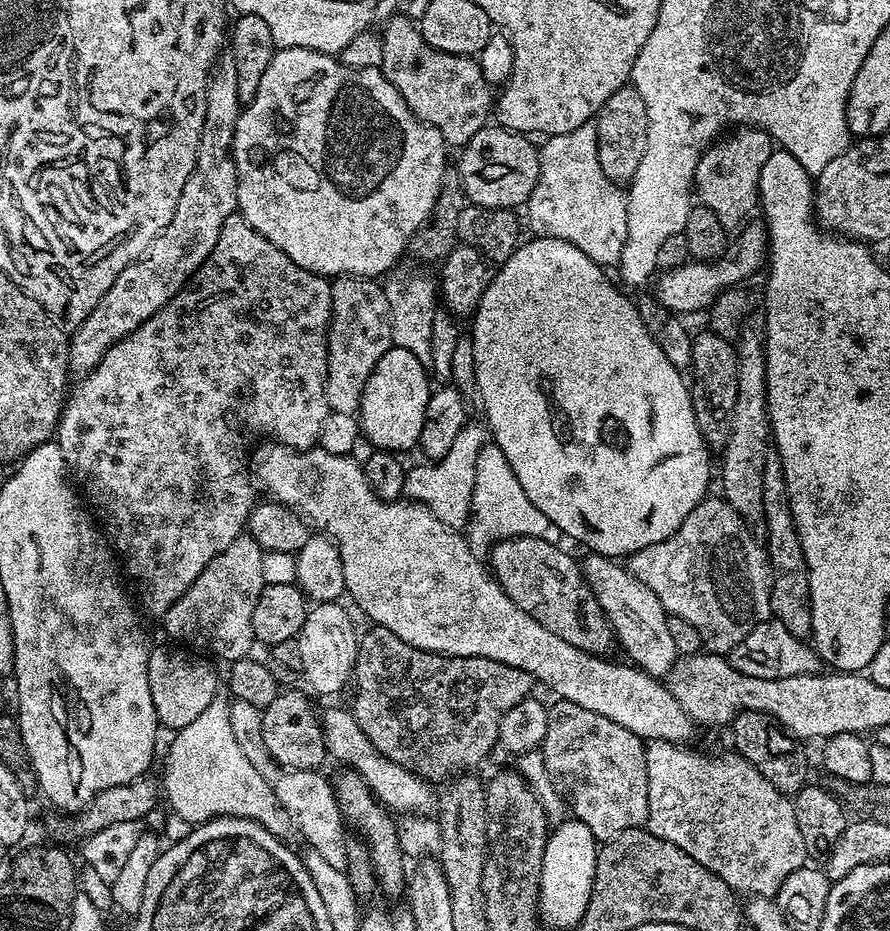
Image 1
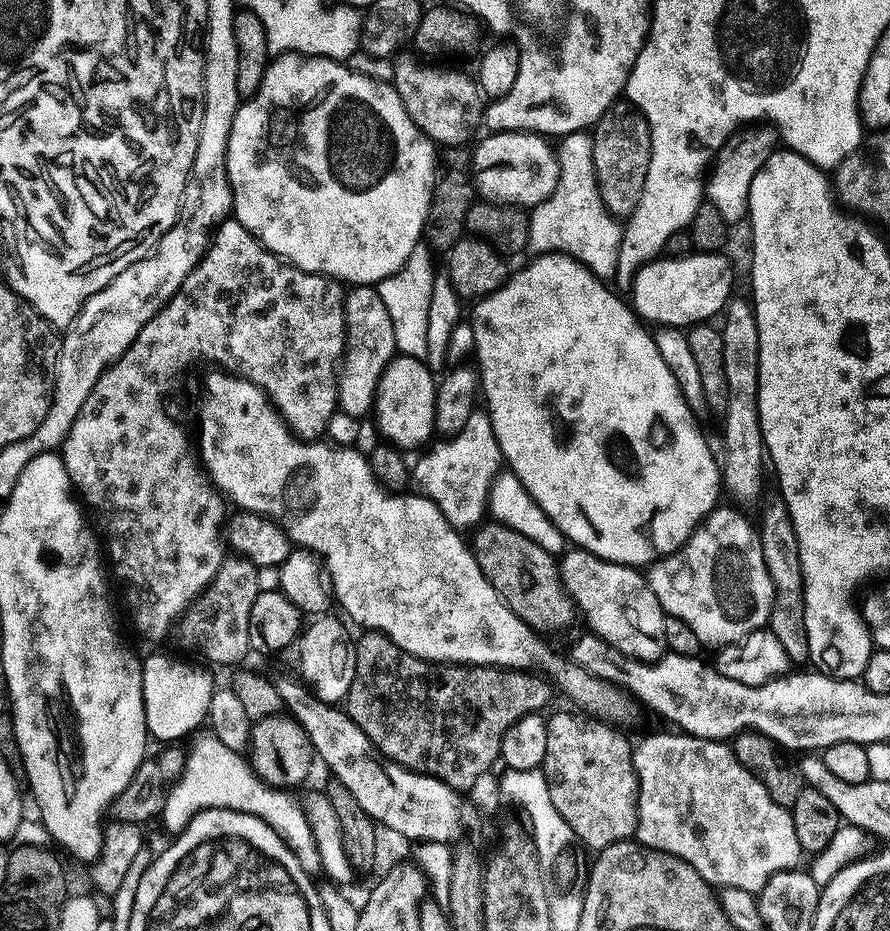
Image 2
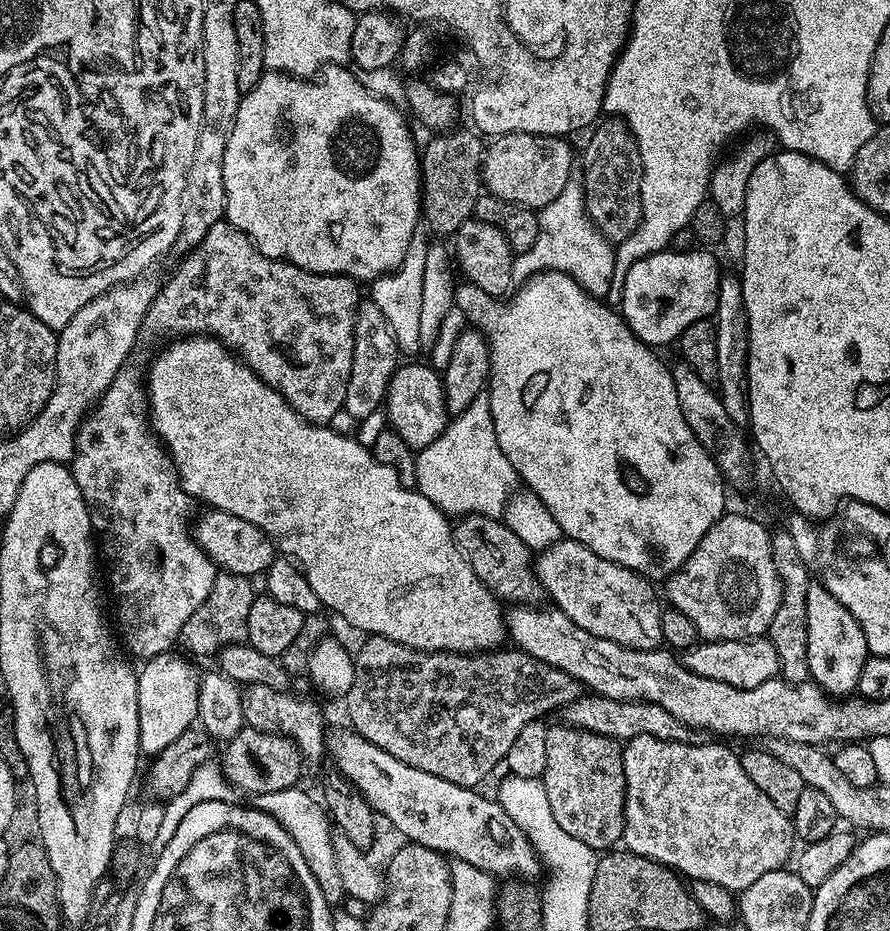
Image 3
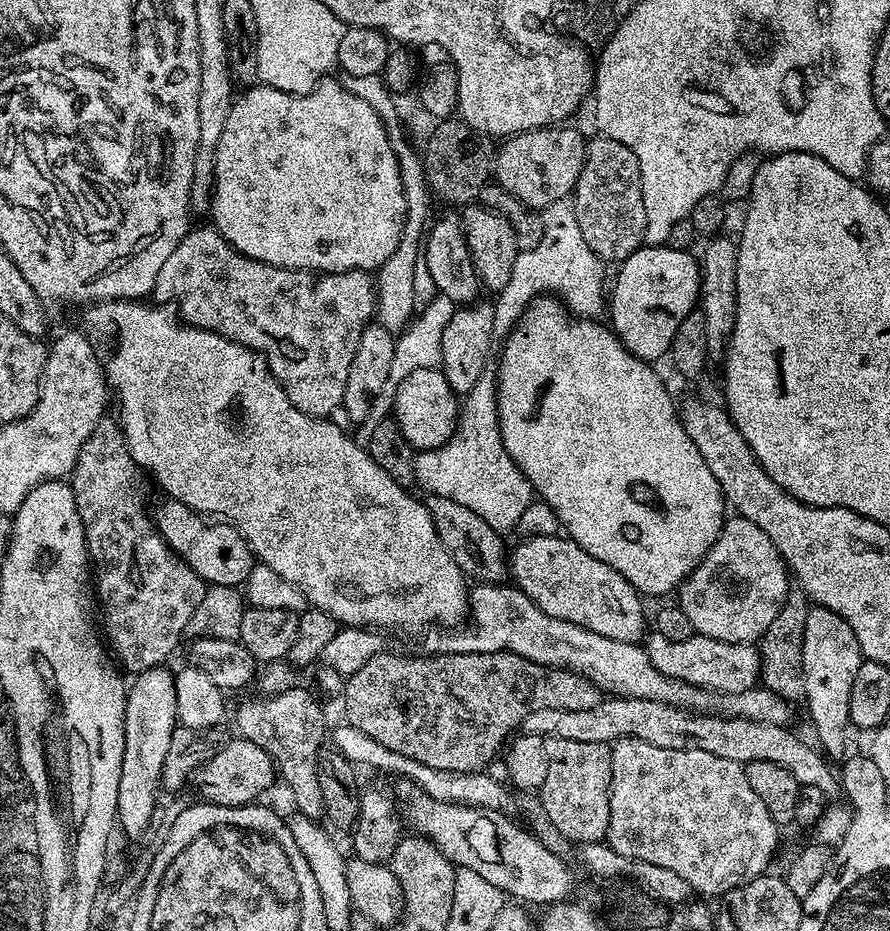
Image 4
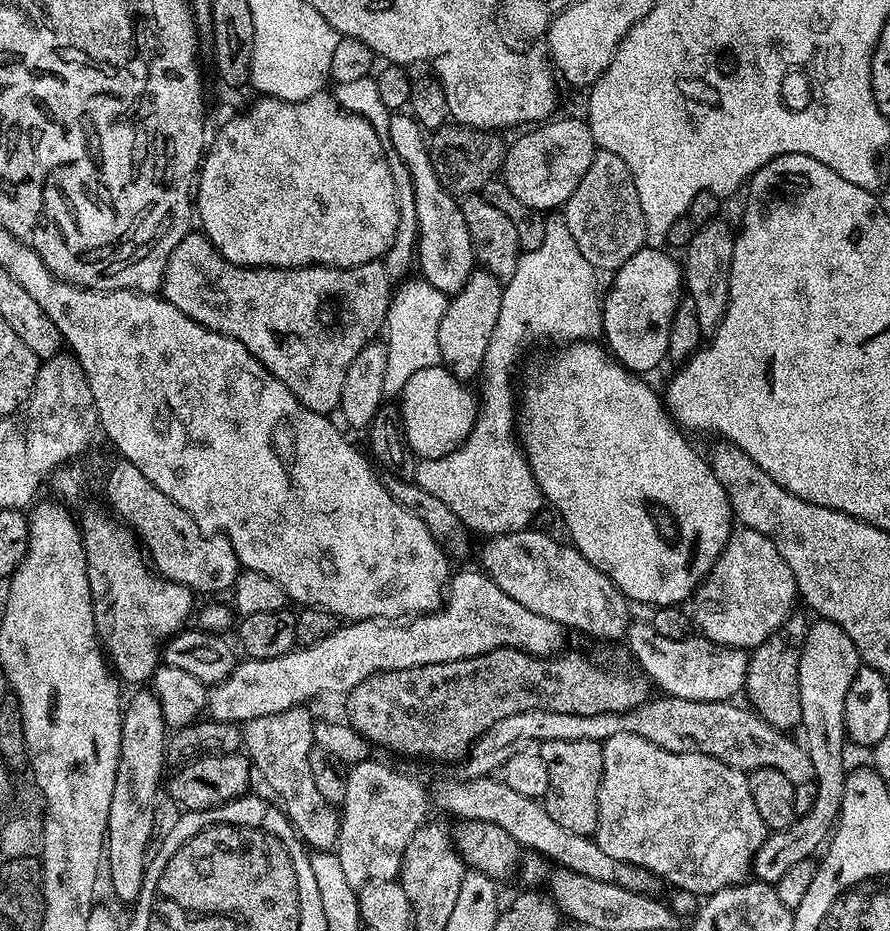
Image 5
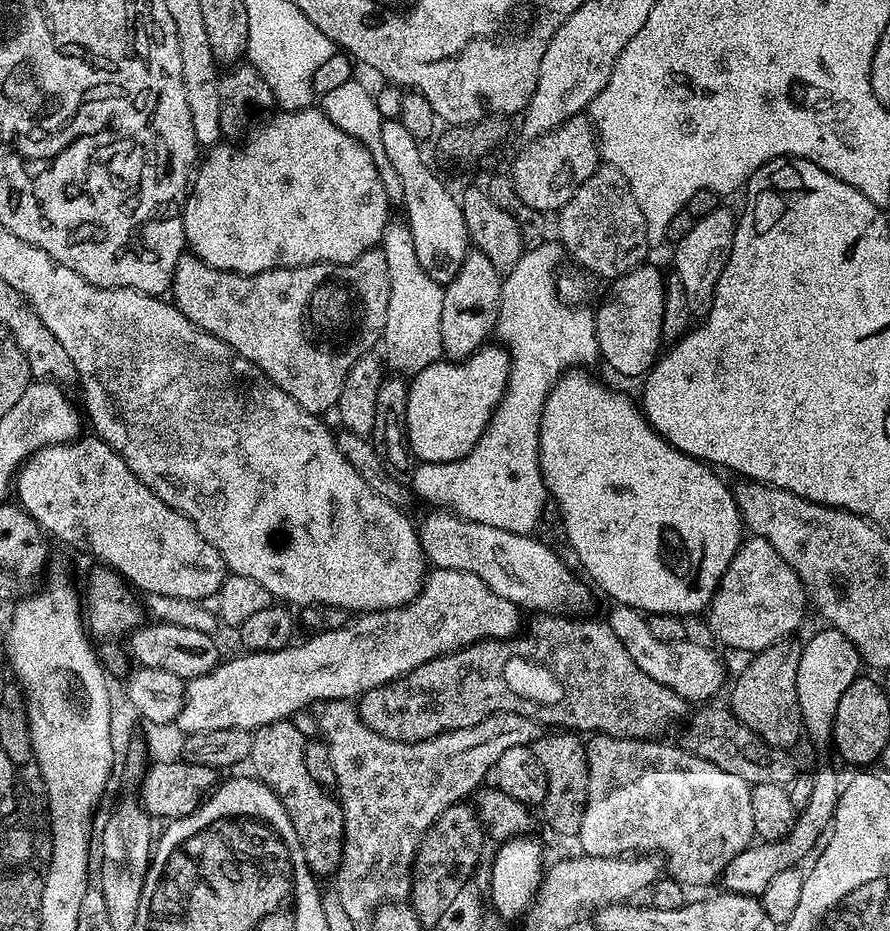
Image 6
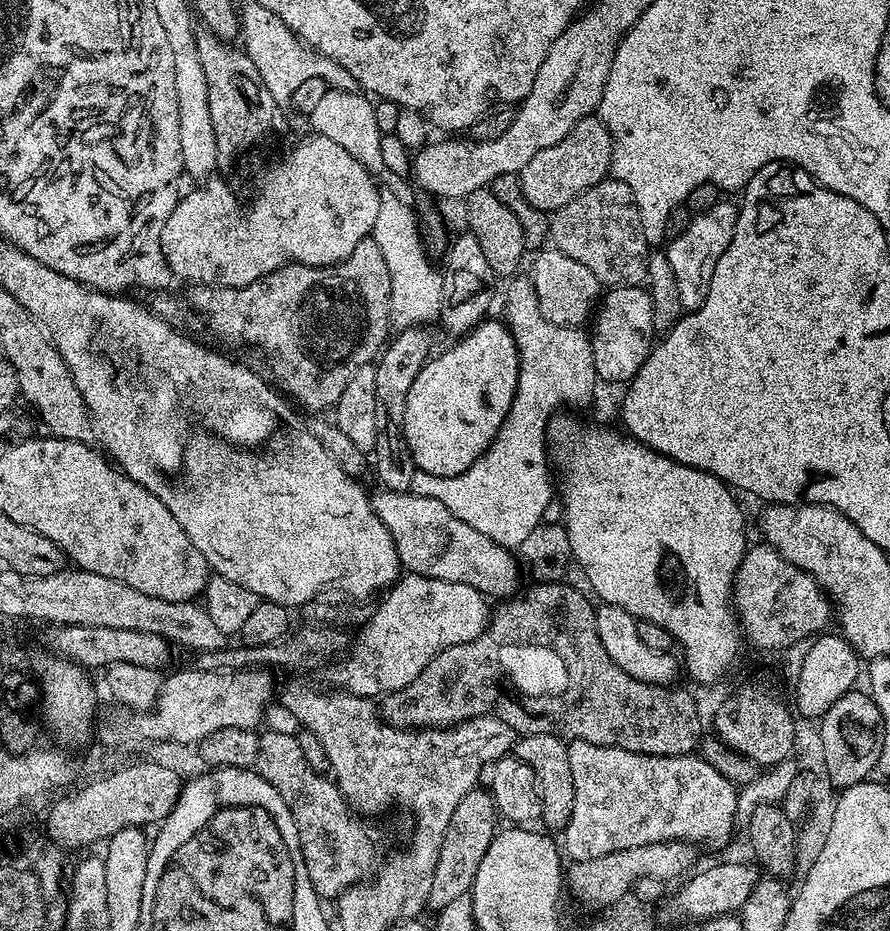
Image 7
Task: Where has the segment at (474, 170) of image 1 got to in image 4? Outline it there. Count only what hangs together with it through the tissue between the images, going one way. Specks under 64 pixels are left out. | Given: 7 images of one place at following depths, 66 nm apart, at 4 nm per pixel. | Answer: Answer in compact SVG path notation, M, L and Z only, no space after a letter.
M568 127L535 128L507 137L494 156L495 183L510 190L510 194L514 194L514 198L523 204L537 210L571 197L584 165L586 136L578 129Z

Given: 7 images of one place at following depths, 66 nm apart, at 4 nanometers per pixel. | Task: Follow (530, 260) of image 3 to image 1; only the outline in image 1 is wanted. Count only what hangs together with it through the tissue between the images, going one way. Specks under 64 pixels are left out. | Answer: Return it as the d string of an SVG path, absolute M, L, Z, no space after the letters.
M589 122L582 126L578 126L578 130L570 130L566 134L547 137L543 143L544 145L541 143L538 148L540 153L540 178L536 183L534 190L530 194L530 198L526 205L526 211L528 211L528 220L526 216L527 227L529 224L529 226L533 228L533 233L535 233L536 236L553 236L559 240L565 240L571 244L576 244L578 246L578 250L582 250L582 254L586 254L595 264L601 266L609 266L608 264L612 264L612 266L619 265L620 251L627 242L628 198L625 189L613 184L611 180L608 180L606 178L606 174L602 170L600 158L598 156L598 146L596 145L595 123Z

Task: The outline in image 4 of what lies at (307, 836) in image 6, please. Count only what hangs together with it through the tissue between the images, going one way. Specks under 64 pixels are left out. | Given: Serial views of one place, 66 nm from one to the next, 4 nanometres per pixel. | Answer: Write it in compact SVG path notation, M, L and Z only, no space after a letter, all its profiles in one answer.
M293 686L285 692L264 694L261 700L248 700L236 712L238 736L256 743L272 757L279 779L292 791L295 811L301 816L324 816L322 790L318 786L316 765L321 759L320 743L325 743L324 712L320 704L304 688Z

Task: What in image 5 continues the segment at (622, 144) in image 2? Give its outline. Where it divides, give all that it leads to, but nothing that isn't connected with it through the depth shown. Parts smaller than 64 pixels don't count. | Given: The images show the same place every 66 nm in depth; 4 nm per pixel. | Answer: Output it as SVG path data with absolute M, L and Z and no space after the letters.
M597 151L590 162L590 170L582 174L578 190L562 206L562 218L582 250L582 258L590 262L593 269L621 268L639 248L645 247L648 231L642 214L642 202L638 202L638 190L634 186L631 170L618 158L618 154Z

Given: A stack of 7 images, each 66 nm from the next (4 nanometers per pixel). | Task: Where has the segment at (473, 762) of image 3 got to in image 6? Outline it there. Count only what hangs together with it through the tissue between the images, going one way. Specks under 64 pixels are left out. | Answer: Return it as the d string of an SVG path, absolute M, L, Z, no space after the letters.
M540 614L535 619L529 636L520 634L511 640L481 640L468 648L434 658L413 672L364 693L358 700L362 722L374 730L374 734L382 734L382 738L414 744L419 740L433 740L447 732L466 730L497 712L513 711L515 700L540 700L544 692L550 703L560 704L560 724L564 727L561 729L575 730L580 734L588 732L627 740L660 740L667 737L664 735L675 726L676 720L683 721L689 715L689 701L670 690L670 686L654 682L650 674L643 672L638 662L626 654L626 646L618 642L614 630L610 630L603 619L584 620L588 618L577 618L572 614Z

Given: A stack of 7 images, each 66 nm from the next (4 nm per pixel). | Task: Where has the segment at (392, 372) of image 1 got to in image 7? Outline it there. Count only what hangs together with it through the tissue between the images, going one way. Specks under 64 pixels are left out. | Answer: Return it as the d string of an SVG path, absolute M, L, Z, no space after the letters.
M485 319L484 323L473 328L467 336L457 339L453 348L445 350L441 356L433 355L428 363L422 366L418 378L414 378L414 386L410 386L410 394L406 394L406 418L404 419L404 437L408 443L408 449L412 455L412 461L416 463L419 471L435 476L457 476L462 474L479 458L484 451L492 444L492 439L498 434L498 430L503 428L504 419L514 402L514 394L518 386L518 374L520 373L520 355L516 352L516 344L512 340L512 334L499 319Z

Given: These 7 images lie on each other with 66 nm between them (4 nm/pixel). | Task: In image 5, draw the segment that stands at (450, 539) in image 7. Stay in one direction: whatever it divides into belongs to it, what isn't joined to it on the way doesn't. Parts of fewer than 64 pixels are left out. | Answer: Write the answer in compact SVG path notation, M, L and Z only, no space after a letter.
M532 531L511 532L485 539L480 560L484 563L482 568L486 575L502 590L506 590L506 594L510 594L514 602L522 602L526 610L534 610L534 614L542 614L542 618L558 622L565 630L573 628L576 632L585 632L586 635L597 636L600 640L616 640L619 636L621 639L627 633L630 623L628 597L618 590L618 586L609 576L586 562L584 555L577 548L573 548L571 543L563 539L555 540L544 532Z

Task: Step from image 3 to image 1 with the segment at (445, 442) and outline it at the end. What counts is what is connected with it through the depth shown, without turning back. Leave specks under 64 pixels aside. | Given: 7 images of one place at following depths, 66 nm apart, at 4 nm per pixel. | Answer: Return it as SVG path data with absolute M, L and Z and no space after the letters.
M469 422L454 438L450 454L435 462L423 462L417 468L409 467L404 474L404 496L409 501L424 504L446 526L463 529L472 514L474 476L478 470L478 454L482 446L489 443L490 433L483 423Z

